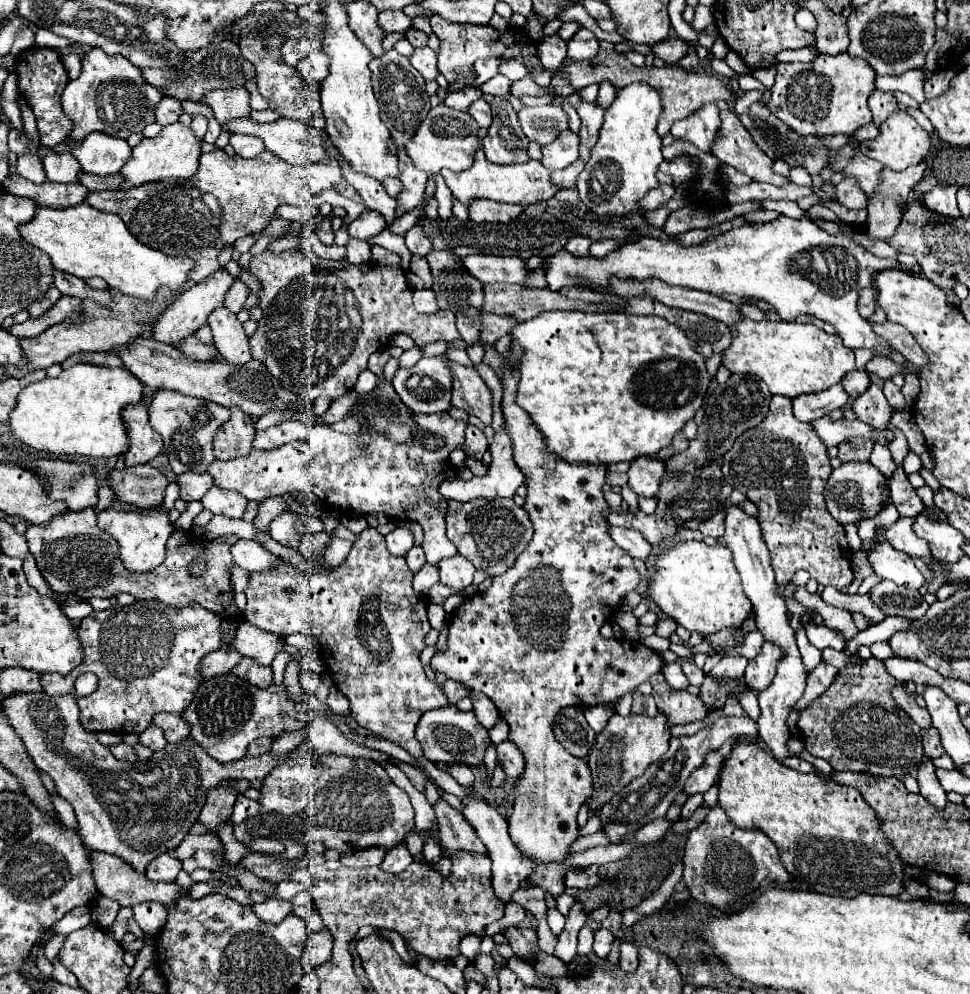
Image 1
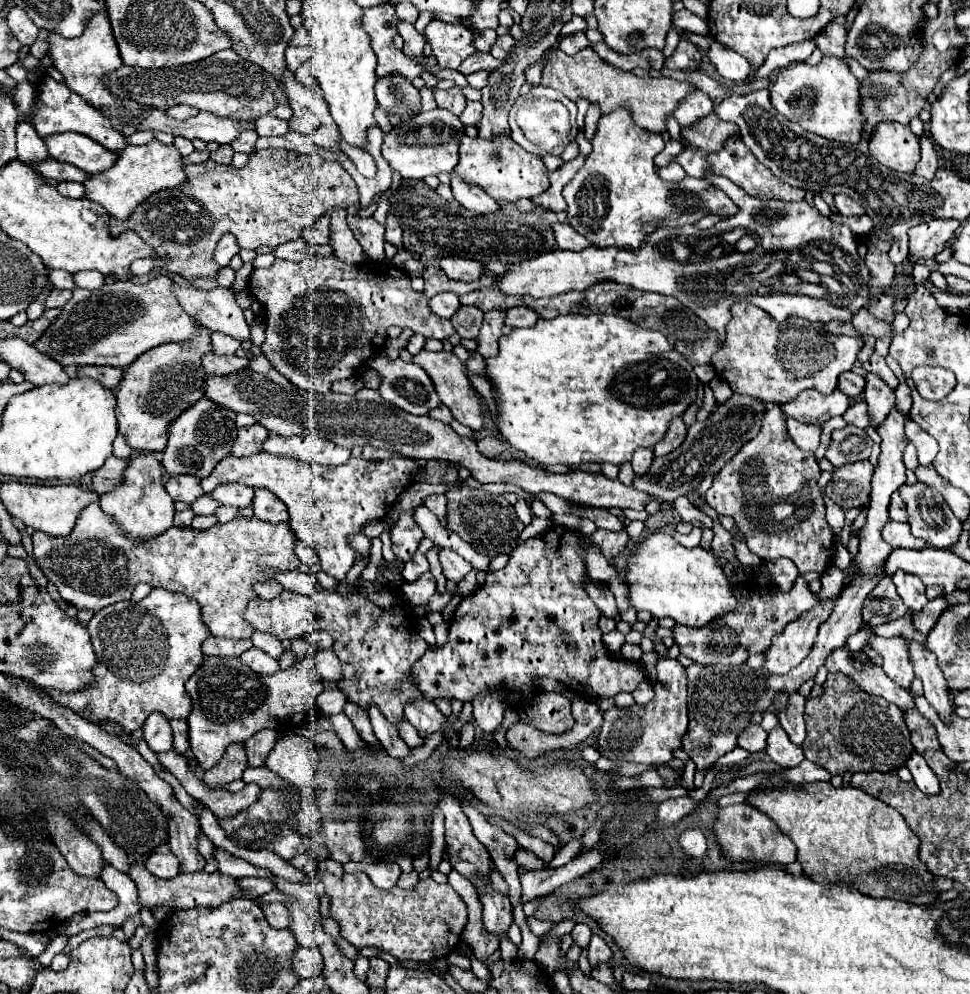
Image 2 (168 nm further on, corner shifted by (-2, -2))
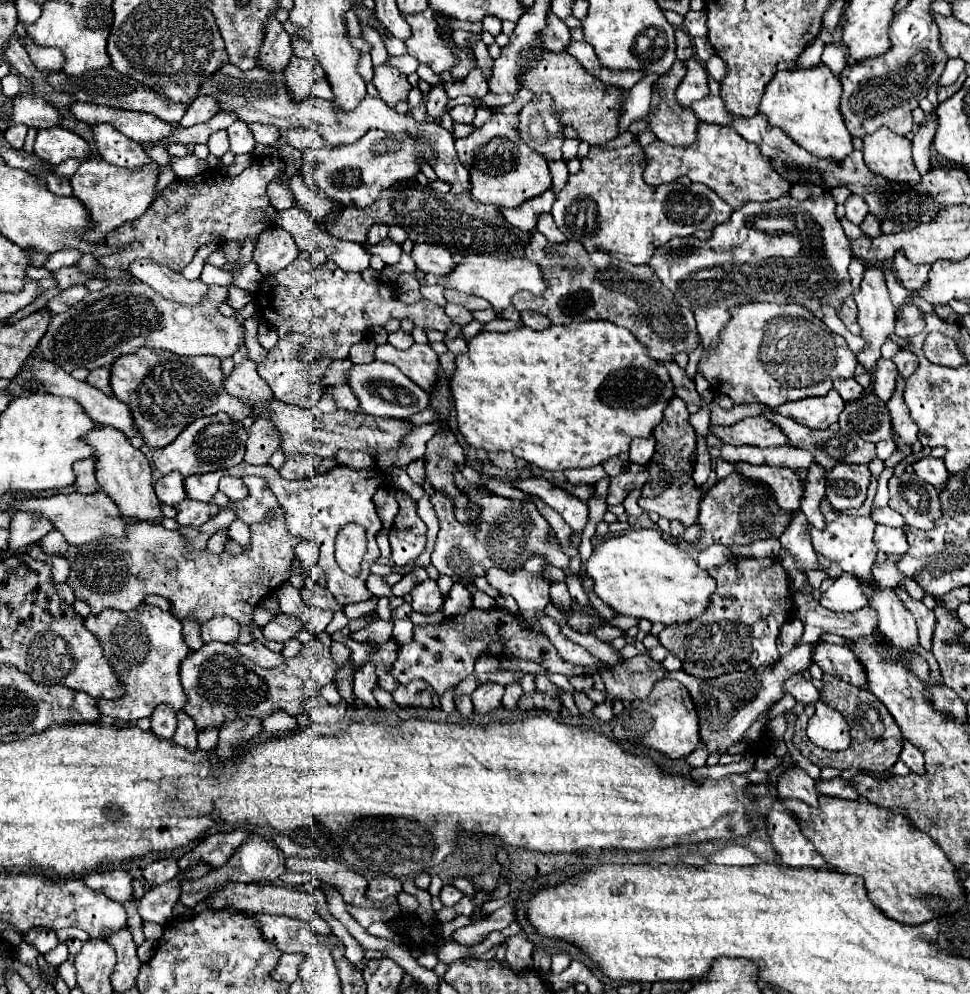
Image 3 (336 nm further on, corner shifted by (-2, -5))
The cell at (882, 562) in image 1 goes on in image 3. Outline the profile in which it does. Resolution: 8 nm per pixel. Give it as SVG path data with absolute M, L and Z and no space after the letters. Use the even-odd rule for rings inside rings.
M897 587L895 593L903 601L903 605L911 611L915 621L917 621L917 627L919 627L919 645L929 651L931 649L931 635L933 635L933 629L935 629L935 613L931 609L927 609L923 601L913 599L905 591L905 587Z

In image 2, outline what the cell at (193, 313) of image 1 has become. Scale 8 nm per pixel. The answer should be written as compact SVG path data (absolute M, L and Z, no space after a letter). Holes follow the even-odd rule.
M201 328L199 338L195 342L175 342L175 344L163 344L157 348L147 350L147 354L141 354L127 370L123 372L123 378L117 386L117 422L119 432L127 438L129 446L139 452L161 452L167 444L167 428L169 424L189 406L193 406L199 398L205 396L205 370L201 364L201 358L209 352L213 352L209 330Z

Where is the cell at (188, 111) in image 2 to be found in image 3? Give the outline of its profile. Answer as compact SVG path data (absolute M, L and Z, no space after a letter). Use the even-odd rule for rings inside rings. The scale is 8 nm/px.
M199 97L197 101L191 103L191 107L185 111L183 119L179 121L181 127L191 127L197 123L205 123L209 121L215 113L219 111L219 105L215 103L213 97Z

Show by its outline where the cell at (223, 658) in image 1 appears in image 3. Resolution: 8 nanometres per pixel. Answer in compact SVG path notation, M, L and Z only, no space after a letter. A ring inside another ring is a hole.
M213 617L211 621L201 625L201 639L203 643L219 641L219 643L229 643L235 645L239 637L239 623L231 617Z

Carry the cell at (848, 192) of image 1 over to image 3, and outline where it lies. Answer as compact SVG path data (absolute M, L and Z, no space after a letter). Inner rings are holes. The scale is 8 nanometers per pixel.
M849 195L849 197L847 197L845 209L847 209L847 219L849 219L851 223L855 223L855 225L859 225L859 223L865 219L865 215L867 215L867 205L865 205L865 201L863 201L861 197L857 197L857 195Z

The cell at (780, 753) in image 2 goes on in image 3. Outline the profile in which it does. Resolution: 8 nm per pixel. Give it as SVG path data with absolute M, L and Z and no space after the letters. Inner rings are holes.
M791 767L787 771L783 771L779 775L779 783L777 783L777 791L779 797L795 797L805 801L811 807L817 807L817 791L815 791L815 781L799 767Z

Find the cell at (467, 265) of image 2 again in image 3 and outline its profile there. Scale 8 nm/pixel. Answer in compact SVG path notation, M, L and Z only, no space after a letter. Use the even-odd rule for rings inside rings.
M415 243L413 253L411 253L417 269L433 275L443 275L455 269L453 255L441 245L431 245L431 243Z

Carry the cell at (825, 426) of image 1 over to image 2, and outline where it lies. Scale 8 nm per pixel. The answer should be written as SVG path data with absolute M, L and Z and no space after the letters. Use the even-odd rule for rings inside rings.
M787 418L787 434L797 448L815 452L821 438L821 426L807 426L797 422L795 418Z

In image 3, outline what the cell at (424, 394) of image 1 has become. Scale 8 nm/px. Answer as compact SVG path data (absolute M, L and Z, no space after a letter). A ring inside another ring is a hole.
M373 361L369 365L353 365L349 371L349 385L359 399L359 407L369 415L379 417L413 417L429 405L429 395L415 385L407 375L403 375L395 365L387 365L383 361Z

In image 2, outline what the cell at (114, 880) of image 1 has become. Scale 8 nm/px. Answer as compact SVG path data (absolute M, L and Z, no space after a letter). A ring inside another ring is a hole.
M131 864L129 870L129 878L137 884L139 890L139 902L145 908L153 908L153 906L169 906L173 910L177 908L195 908L195 906L207 906L207 908L217 908L223 902L235 900L235 898L249 898L253 902L257 902L259 898L255 896L247 896L247 892L241 890L241 886L237 884L235 878L221 874L221 872L193 872L193 874L177 874L171 880L159 880L153 874L149 874L149 870L145 866L139 864Z

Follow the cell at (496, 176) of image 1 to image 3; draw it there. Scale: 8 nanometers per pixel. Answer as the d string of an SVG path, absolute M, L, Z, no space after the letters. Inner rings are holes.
M497 113L469 137L455 139L459 161L469 169L471 175L471 195L481 203L517 207L523 201L551 189L551 173L545 157L527 147L513 125L517 125L517 115Z

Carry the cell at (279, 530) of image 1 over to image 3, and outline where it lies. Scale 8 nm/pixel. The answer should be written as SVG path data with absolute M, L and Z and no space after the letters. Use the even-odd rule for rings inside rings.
M279 511L269 523L253 523L249 527L251 527L251 541L247 547L241 549L241 553L235 555L231 555L227 549L223 549L219 555L213 555L207 547L191 551L189 539L185 535L181 535L179 531L169 531L157 523L131 523L127 525L127 533L123 537L103 537L103 541L95 541L95 545L81 545L81 547L69 545L61 537L61 533L53 529L39 541L39 545L45 551L45 555L67 559L67 563L73 569L69 571L67 585L73 589L77 599L85 601L91 607L91 613L101 613L103 609L129 611L139 607L145 595L157 593L171 601L171 613L181 621L195 619L199 625L203 625L211 617L229 615L235 621L239 621L241 631L251 633L251 629L257 627L253 621L253 611L257 609L259 601L271 591L271 587L275 589L289 579L293 549L299 543L299 539L287 531L283 511Z

